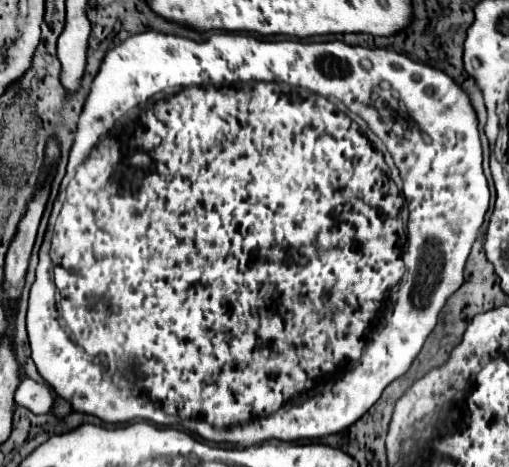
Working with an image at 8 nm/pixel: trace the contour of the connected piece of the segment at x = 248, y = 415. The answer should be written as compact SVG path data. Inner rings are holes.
M145 31L145 33L139 33L139 35L133 35L133 37L129 37L129 39L127 39L127 41L123 41L123 43L121 43L121 45L117 45L117 47L115 47L115 49L111 49L111 51L109 51L109 53L107 53L107 55L105 55L105 59L103 59L103 63L101 63L101 71L99 71L99 73L97 73L97 77L95 77L95 81L93 81L93 85L91 85L91 91L89 91L89 97L87 97L87 101L85 101L85 107L83 107L83 111L81 111L81 117L79 117L79 123L77 123L77 131L75 131L75 141L73 141L73 147L71 147L71 150L70 150L70 154L69 154L69 160L68 160L68 164L67 164L67 168L66 168L66 173L65 173L65 179L63 179L63 183L67 183L67 181L69 181L69 179L71 179L71 177L73 177L73 175L75 175L75 177L73 177L73 179L71 179L71 181L69 181L69 185L67 185L67 189L66 189L66 193L65 193L65 199L64 199L64 200L63 200L63 203L62 203L62 209L61 209L61 210L52 210L52 212L51 212L51 215L50 215L50 218L49 218L49 222L48 222L48 224L49 224L49 225L48 225L48 228L47 228L47 231L46 231L46 233L45 233L45 236L44 236L44 240L43 240L43 243L50 243L50 252L49 252L49 251L41 251L41 253L39 253L39 255L41 255L41 257L39 257L39 265L37 265L37 279L35 279L35 283L33 283L33 287L31 287L31 295L29 295L29 311L27 311L27 333L29 333L29 343L31 343L31 357L33 357L33 361L35 361L35 365L37 365L37 369L39 369L39 373L41 373L41 377L43 377L43 379L45 379L45 381L47 381L47 383L49 383L49 385L51 385L51 387L53 387L53 389L55 389L55 393L57 393L57 395L59 395L59 397L61 397L61 399L65 399L65 401L69 401L69 403L71 403L71 407L73 407L73 411L79 411L79 413L87 413L87 415L95 415L95 417L99 417L99 419L101 419L101 421L105 421L105 423L127 423L127 421L131 421L131 419L145 419L145 421L151 421L151 423L155 423L155 425L179 425L179 427L183 427L183 423L185 423L185 421L197 421L197 425L199 425L199 423L207 423L207 427L205 427L205 429L203 429L203 427L201 427L201 431L199 431L199 427L197 427L197 433L201 433L201 437L203 437L203 439L207 439L207 441L215 441L215 443L237 443L237 445L259 445L259 443L263 443L263 441L269 441L269 439L279 439L279 441L295 441L295 439L319 439L319 437L325 437L325 435L331 435L331 433L339 433L339 431L343 431L343 429L347 429L347 427L349 427L349 425L353 425L353 423L355 423L355 421L357 421L357 419L359 419L359 417L361 417L361 415L365 415L365 411L369 411L369 407L371 407L371 405L373 405L373 403L375 403L375 401L377 401L377 399L379 399L379 397L381 397L381 393L383 393L383 389L385 389L385 387L387 387L387 385L389 385L389 383L391 383L391 381L395 381L395 379L399 379L399 377L401 377L401 375L403 375L403 373L407 373L407 369L409 369L409 367L411 367L411 363L413 363L413 359L415 359L415 357L417 357L417 355L419 355L419 351L421 351L421 347L423 347L423 343L425 343L425 339L427 339L427 335L429 335L429 333L431 333L431 331L433 331L433 327L435 327L435 323L437 323L437 315L439 315L439 311L441 311L441 309L443 309L443 305L445 305L445 301L447 301L447 299L449 299L449 297L451 297L451 295L453 295L453 293L455 293L455 291L457 291L457 289L459 289L459 287L461 287L461 283L463 283L463 267L465 267L465 261L467 261L467 257L469 257L469 253L471 253L471 245L473 245L473 241L475 241L475 239L477 239L477 233L479 233L479 227L481 227L481 225L483 225L483 217L485 217L485 211L487 211L487 209L489 209L489 187L487 187L487 179L485 179L485 175L483 175L483 167L481 167L481 161L483 161L483 155L481 155L481 141L479 141L479 131L477 131L477 115L475 115L475 111L473 111L473 107L471 107L471 103L469 103L469 97L465 97L465 91L461 91L461 87L457 87L457 83L453 83L453 79L451 79L451 77L449 77L449 75L445 75L445 73L443 73L443 71L439 71L439 69L433 69L433 67L429 67L429 65L423 65L423 63L419 63L419 61L413 61L413 59L411 59L411 57L407 57L407 55L401 55L401 53L399 53L399 52L395 52L395 51L393 51L393 50L392 50L392 49L387 49L387 48L377 48L377 47L376 47L376 48L368 48L368 47L351 47L351 45L347 45L347 43L343 43L343 41L329 41L329 43L301 43L301 41L259 41L259 39L255 39L255 37L251 37L251 35L231 35L231 33L215 33L215 35L211 35L211 37L209 37L209 39L205 39L205 41L201 41L201 43L197 43L197 41L191 41L191 39L185 39L185 37L177 37L177 35L163 35L163 33L157 33L157 31ZM259 81L263 81L263 89L253 89L253 87L255 87L255 83L259 83ZM363 119L365 119L365 123L367 123L367 125L369 125L369 129L371 129L371 131L373 131L373 133L375 133L375 135L377 135L377 137L379 137L379 139L381 139L381 141L383 141L383 143L385 143L385 147L387 147L387 151L389 151L389 153L391 153L391 157L393 157L393 161L395 161L395 165L397 165L397 169L399 169L399 175L401 175L401 179L403 179L403 195L405 195L405 199L403 199L403 197L401 197L401 195L399 195L399 189L397 189L397 185L395 185L395 183L393 183L393 179L391 179L391 177L389 177L389 167L387 167L387 163L385 163L385 161L383 161L383 153L379 153L379 151L375 151L375 149L373 149L373 147L371 147L371 145L369 145L369 141L367 141L367 137L365 137L365 135L363 135L363 133L364 133L364 134L365 134L365 130L366 130L366 127L365 127L365 126L364 126L364 125L366 125L366 124L365 124L365 123L360 123L360 122L363 122ZM393 121L401 121L401 123L403 123L403 127L405 127L405 135L403 135L403 139L397 139L397 135L395 135L395 133L391 133L391 125L393 125ZM403 203L407 203L407 207L409 207L409 227L407 227L407 231L409 231L409 243L407 243L407 233L405 233L405 225L403 225L403 219L401 219L401 209L403 209ZM393 295L397 295L397 297L395 297L395 301L393 301L393 313L391 313L391 319L389 319L389 321L387 321L387 323L385 323L385 315L389 315L389 299L391 299L391 297L393 297ZM269 415L273 415L273 421L263 421L263 419L267 419L267 417L269 417Z

